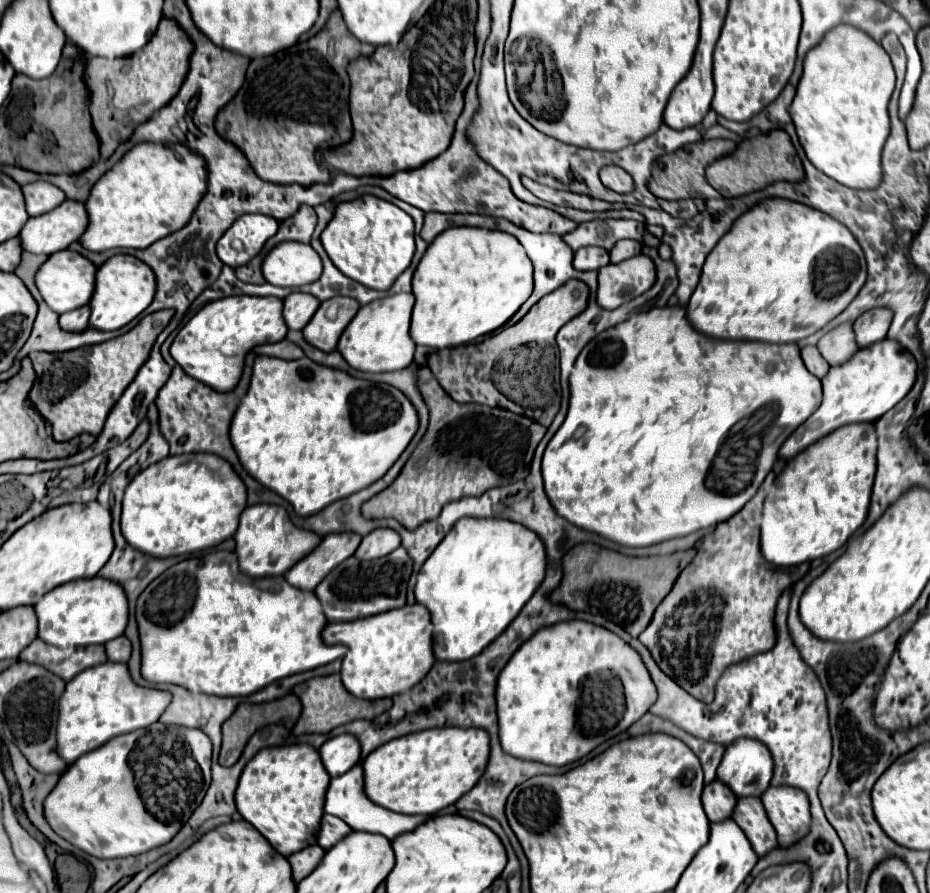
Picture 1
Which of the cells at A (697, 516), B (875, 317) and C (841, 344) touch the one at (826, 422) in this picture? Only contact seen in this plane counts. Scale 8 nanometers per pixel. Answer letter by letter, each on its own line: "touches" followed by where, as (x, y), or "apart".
A: touches (805, 419)
B: touches (873, 343)
C: touches (846, 360)

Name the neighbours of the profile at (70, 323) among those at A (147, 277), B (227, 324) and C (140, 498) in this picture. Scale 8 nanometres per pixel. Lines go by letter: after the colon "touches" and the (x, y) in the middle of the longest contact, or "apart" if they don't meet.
A: touches (89, 315)
B: apart
C: apart

